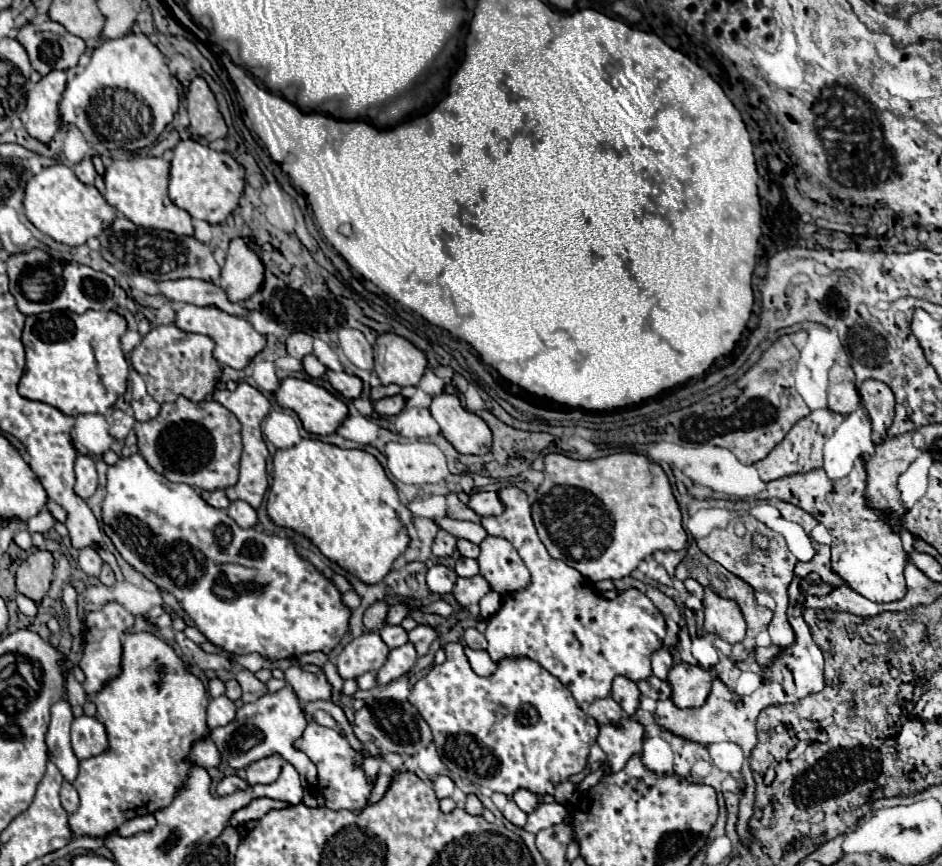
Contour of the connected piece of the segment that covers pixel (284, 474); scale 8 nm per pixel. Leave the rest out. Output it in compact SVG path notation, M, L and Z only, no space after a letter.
M303 439L299 445L291 447L291 449L279 449L279 451L275 453L275 457L273 457L273 485L271 485L271 493L269 493L269 497L267 497L267 517L269 517L275 525L279 525L279 527L289 527L289 529L293 529L295 533L305 535L313 545L319 547L319 551L321 551L329 561L337 563L337 565L343 567L345 571L353 573L359 581L369 583L369 585L379 583L379 581L391 571L393 561L407 549L407 545L409 545L409 531L407 531L407 527L409 527L409 523L413 521L411 511L399 501L399 495L397 495L395 485L389 481L389 477L385 475L381 463L379 463L371 453L361 451L361 449L339 449L339 447L329 445L329 443L323 443L323 441L319 441L319 439Z

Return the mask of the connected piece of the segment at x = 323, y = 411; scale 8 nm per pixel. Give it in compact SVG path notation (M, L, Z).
M287 377L273 395L281 407L293 409L305 431L313 435L331 435L347 417L347 407L343 401L305 379Z

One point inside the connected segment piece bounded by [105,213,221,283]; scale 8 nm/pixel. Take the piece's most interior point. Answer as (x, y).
(159, 255)

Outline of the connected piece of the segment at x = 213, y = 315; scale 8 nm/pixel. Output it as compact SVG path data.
M183 305L181 309L175 311L175 321L173 321L181 331L187 333L201 333L207 335L215 341L215 349L213 349L213 357L221 363L221 365L229 365L233 369L243 369L267 343L267 339L263 335L259 335L251 323L247 323L243 317L235 317L229 315L217 307L197 307L197 305Z

